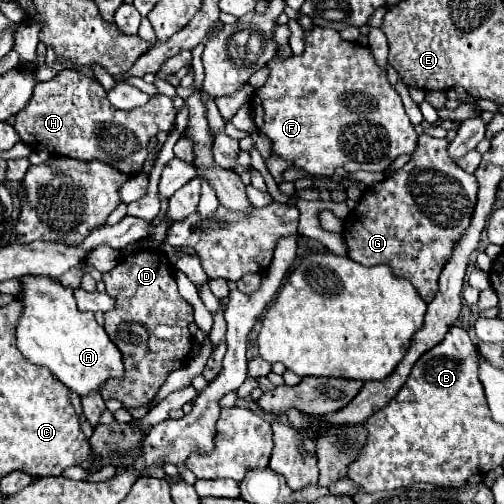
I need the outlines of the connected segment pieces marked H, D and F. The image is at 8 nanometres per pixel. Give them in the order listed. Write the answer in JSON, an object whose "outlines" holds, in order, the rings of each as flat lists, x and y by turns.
{"outlines":[[[66,69,66,71,58,73,56,77,52,77,50,81,34,85,34,93,32,93,30,101,26,103,26,107,16,115,14,127,20,135,20,139,34,151,46,149,52,155,72,157,72,159,80,159,80,161,94,159,100,163,108,163,110,167,114,167,118,171,134,175,134,173,140,173,144,167,144,161,148,157,150,139,156,137,160,131,168,131,168,127,172,127,174,115,176,115,176,111,172,111,172,101,166,95,152,95,146,105,132,109,132,111,120,111,108,101,108,95,98,81,90,79,88,75,84,75,80,71]],[[138,249,136,255,120,259,112,271,106,271,102,281,106,283,106,293,116,299,116,307,104,315,104,329,124,355,126,375,124,379,108,379,100,395,104,401,116,399,126,407,146,407,164,385,166,377,174,369,184,367,188,359,192,347,188,333,188,325,194,321,192,307,180,297,176,279,162,251]],[[288,25,274,27,272,39,276,41,278,50,266,65,270,69,270,75,266,83,256,89,256,95,250,101,256,127,274,145,274,155,270,161,266,161,266,167,276,179,276,183,282,183,282,173,288,169,288,161,296,163,310,175,332,175,338,167,344,167,348,173,384,171,398,155,412,153,416,149,418,135,404,111,400,95,390,87,386,71,382,71,374,63,372,51,368,47,344,41,338,31,314,25,312,29,304,31,304,53,282,59,280,50,289,44,290,35,292,33]]]}

